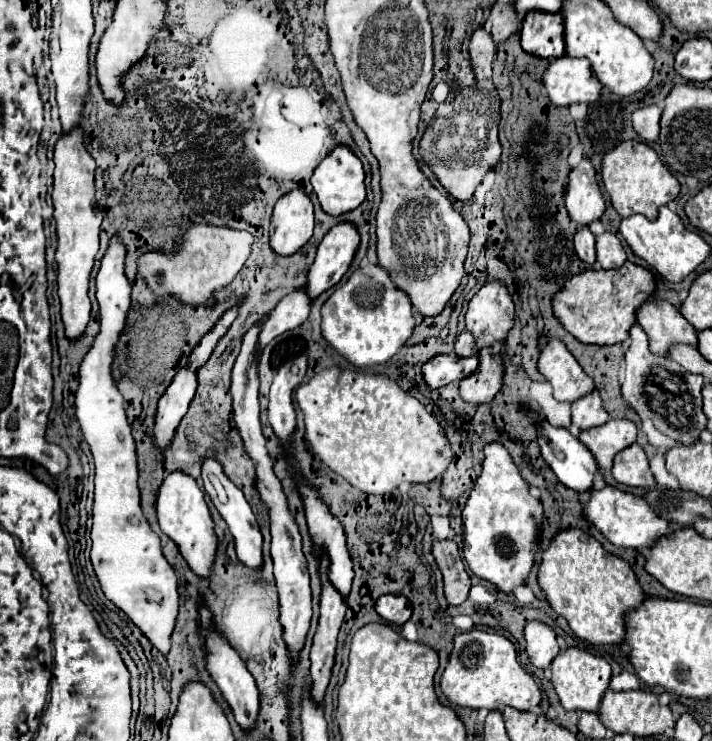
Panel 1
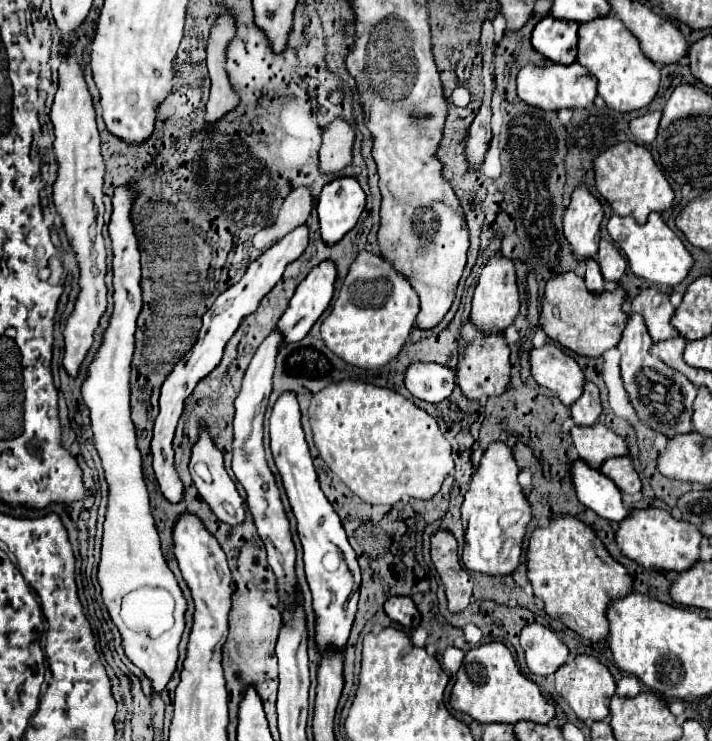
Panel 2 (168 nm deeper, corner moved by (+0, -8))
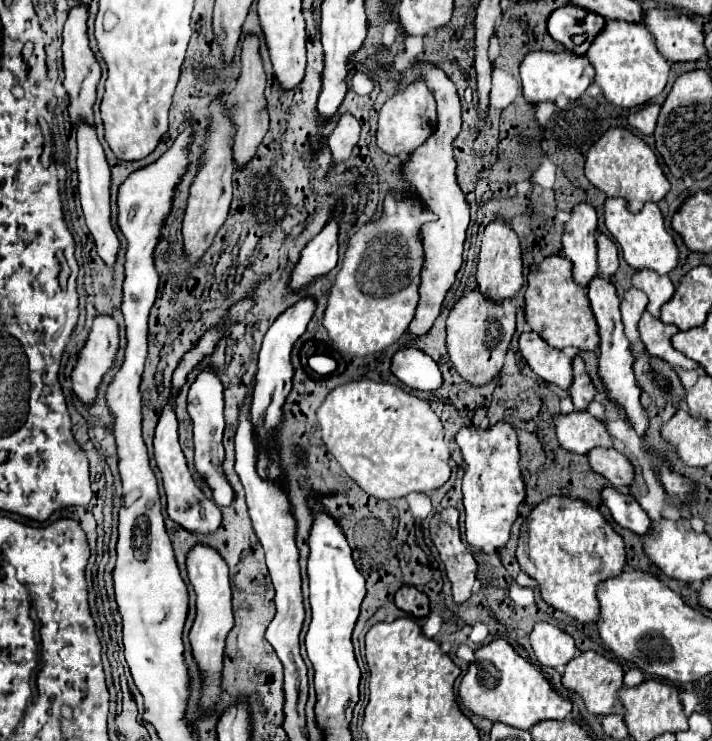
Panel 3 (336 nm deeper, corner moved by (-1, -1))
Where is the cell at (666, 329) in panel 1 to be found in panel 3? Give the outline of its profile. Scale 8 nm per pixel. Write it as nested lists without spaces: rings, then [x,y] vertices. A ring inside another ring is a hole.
[[[647,268],[643,270],[637,270],[633,274],[633,286],[643,290],[649,298],[649,304],[647,304],[647,310],[659,318],[659,310],[661,306],[673,296],[675,288],[673,288],[673,282],[669,280],[669,276],[659,276]]]

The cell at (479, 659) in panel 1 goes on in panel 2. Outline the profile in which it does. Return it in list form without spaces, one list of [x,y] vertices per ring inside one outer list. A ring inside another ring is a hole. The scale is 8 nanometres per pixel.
[[[498,641],[472,647],[466,653],[462,667],[456,673],[450,705],[456,711],[468,713],[478,723],[548,723],[554,717],[554,707],[546,703],[538,685],[520,673],[508,647]]]

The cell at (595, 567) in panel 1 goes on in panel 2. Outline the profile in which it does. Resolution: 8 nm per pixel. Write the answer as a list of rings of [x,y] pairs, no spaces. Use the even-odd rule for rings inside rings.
[[[556,517],[532,533],[528,545],[528,579],[534,595],[544,601],[544,611],[588,641],[608,637],[608,603],[630,593],[634,585],[626,567],[614,561],[596,533],[574,517]]]

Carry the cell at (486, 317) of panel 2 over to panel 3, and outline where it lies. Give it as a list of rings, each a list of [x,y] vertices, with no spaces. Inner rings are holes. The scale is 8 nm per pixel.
[[[497,216],[493,222],[489,222],[483,232],[479,266],[477,266],[477,284],[481,284],[479,290],[491,300],[515,298],[523,286],[523,262],[521,262],[519,238],[513,232],[513,228],[509,226],[509,222],[501,216]]]

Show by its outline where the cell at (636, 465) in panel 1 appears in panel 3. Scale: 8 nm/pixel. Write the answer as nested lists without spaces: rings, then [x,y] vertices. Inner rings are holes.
[[[593,448],[589,454],[591,470],[607,478],[615,488],[617,486],[629,486],[633,482],[633,466],[631,462],[617,452],[615,448]]]

